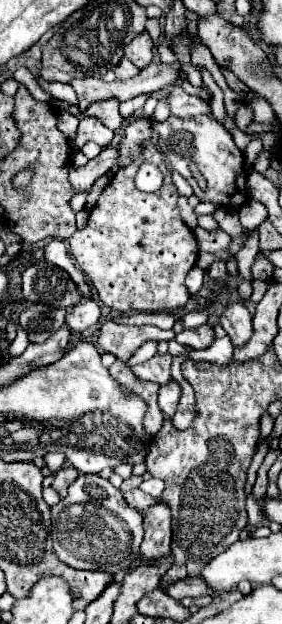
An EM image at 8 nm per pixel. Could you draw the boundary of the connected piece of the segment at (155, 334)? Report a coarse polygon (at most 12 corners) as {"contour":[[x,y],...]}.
{"contour":[[105,321],[99,347],[127,361],[145,341],[171,341],[173,331]]}

